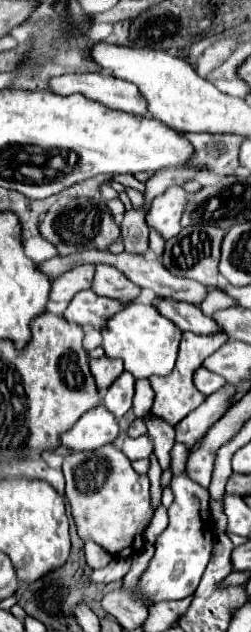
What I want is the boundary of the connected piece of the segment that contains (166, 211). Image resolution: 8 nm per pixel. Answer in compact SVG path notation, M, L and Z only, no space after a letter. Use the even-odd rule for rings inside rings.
M169 187L163 195L157 195L153 199L151 209L147 213L147 225L153 227L163 239L175 237L181 231L179 219L183 217L187 199L191 197L183 187Z

